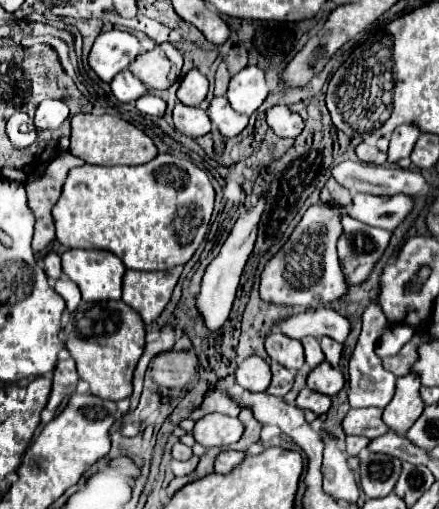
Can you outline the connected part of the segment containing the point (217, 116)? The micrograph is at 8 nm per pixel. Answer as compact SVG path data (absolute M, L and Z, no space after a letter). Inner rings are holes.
M214 97L210 107L206 109L212 125L224 135L224 137L236 137L244 131L244 127L248 125L248 117L236 113L230 105L226 97Z

